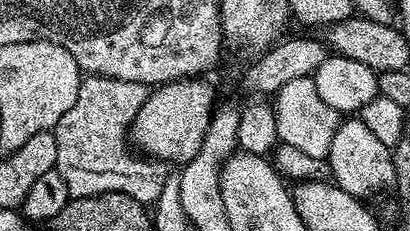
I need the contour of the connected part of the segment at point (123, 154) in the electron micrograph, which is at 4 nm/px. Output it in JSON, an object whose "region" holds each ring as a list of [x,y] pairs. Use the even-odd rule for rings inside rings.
{"region":[[[88,76],[81,81],[78,100],[58,120],[54,131],[58,144],[55,170],[66,180],[72,198],[122,192],[139,202],[154,204],[162,196],[162,188],[170,176],[169,167],[141,156],[130,145],[131,124],[149,93],[149,87],[130,80]]]}

